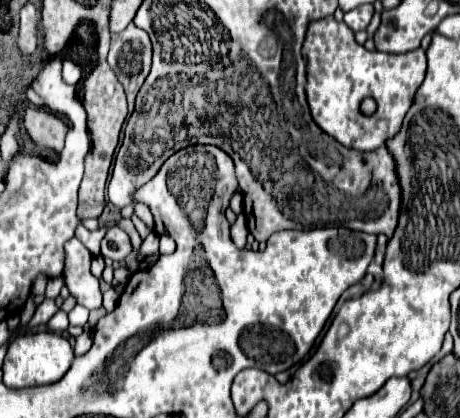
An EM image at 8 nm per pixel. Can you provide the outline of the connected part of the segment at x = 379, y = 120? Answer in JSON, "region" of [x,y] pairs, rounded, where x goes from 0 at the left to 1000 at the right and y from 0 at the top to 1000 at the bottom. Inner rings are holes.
{"region":[[[713,38],[670,62],[661,129],[670,139],[670,249],[687,297],[704,316],[726,325],[743,349],[787,364],[835,349],[839,335],[870,316],[874,287],[900,244],[904,211],[926,177],[926,129],[917,115],[883,129],[800,124],[791,110],[774,105],[770,77],[761,77],[748,53],[730,53]],[[796,230],[813,234],[822,249],[817,268],[804,278],[783,268],[783,249]]]}

